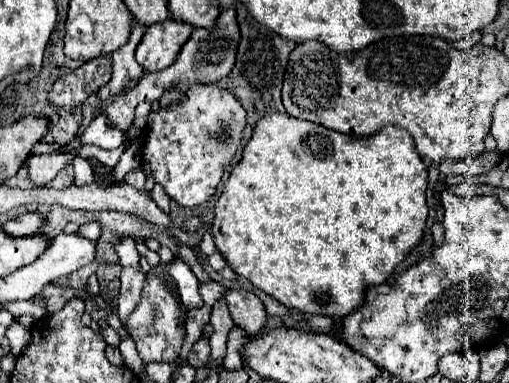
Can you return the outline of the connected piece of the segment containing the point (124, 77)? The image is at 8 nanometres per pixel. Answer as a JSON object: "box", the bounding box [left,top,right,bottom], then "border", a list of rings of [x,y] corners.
{"box":[99,23,145,99],"border":[[[135,23],[129,41],[123,47],[119,47],[117,51],[113,51],[113,55],[111,55],[111,61],[113,61],[113,77],[99,91],[99,97],[101,99],[107,99],[111,95],[117,95],[129,81],[137,81],[137,77],[143,73],[141,65],[135,61],[135,49],[137,49],[143,33],[145,33],[145,27],[141,23]]]}

